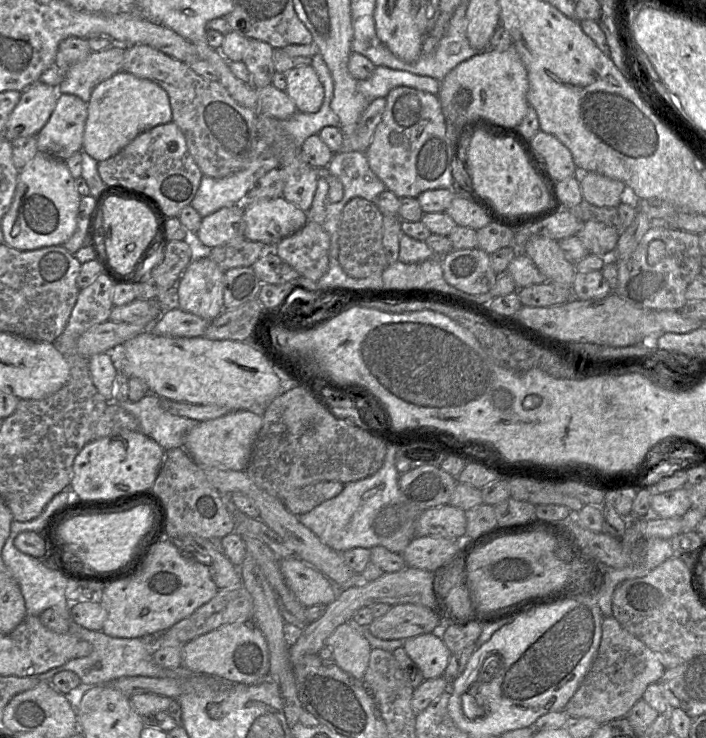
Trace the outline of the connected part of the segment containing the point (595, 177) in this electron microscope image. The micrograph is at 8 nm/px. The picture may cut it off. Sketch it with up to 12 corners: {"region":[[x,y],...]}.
{"region":[[576,166],[583,200],[598,207],[617,207],[626,185]]}

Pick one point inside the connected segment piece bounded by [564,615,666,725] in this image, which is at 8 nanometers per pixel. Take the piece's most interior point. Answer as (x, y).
(623, 668)

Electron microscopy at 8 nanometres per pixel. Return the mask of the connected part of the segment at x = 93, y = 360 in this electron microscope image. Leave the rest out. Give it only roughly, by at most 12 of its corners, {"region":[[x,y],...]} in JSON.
{"region":[[110,355],[88,358],[94,386],[109,403],[117,377]]}

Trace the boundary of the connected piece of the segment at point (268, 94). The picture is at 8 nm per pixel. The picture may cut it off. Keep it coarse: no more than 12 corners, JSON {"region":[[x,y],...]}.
{"region":[[272,84],[256,89],[257,111],[277,120],[297,108]]}

